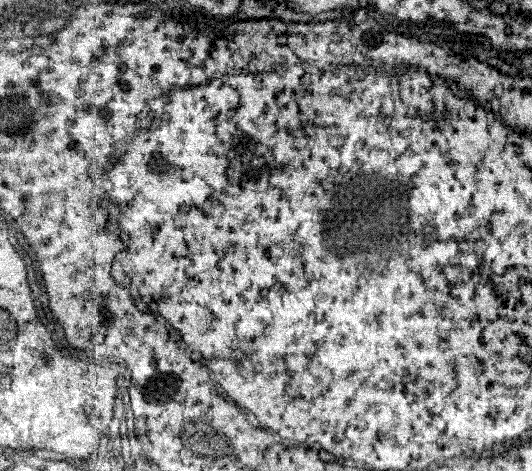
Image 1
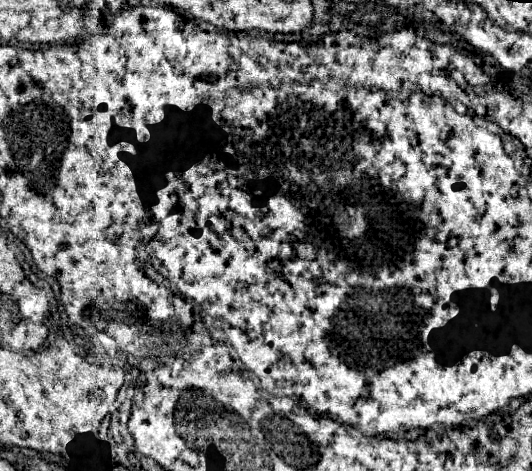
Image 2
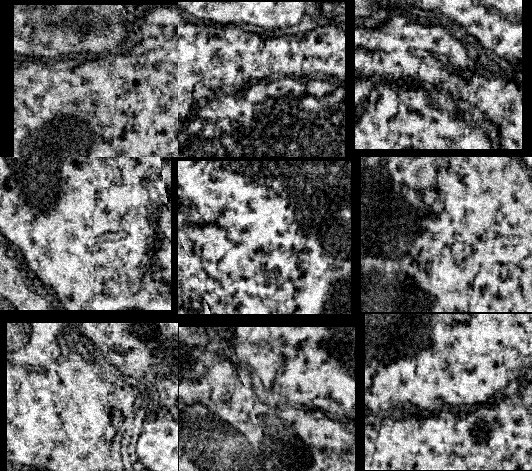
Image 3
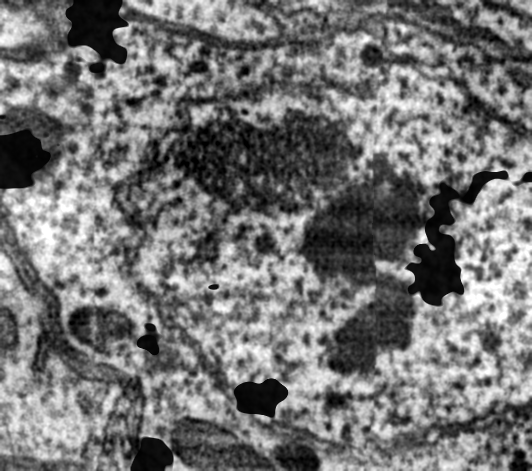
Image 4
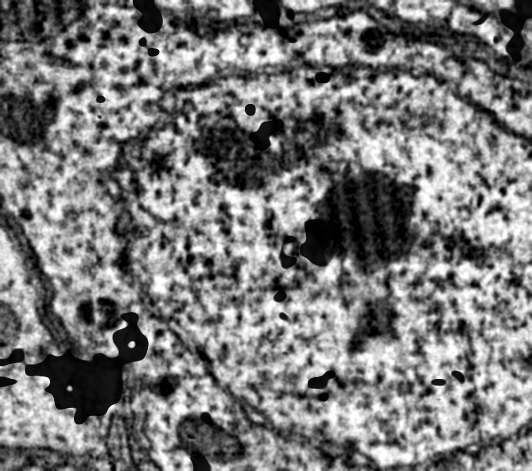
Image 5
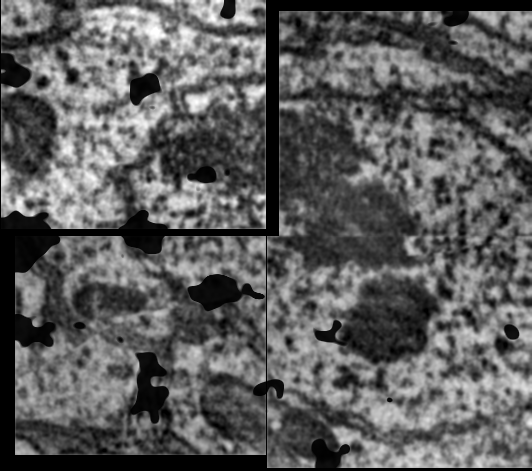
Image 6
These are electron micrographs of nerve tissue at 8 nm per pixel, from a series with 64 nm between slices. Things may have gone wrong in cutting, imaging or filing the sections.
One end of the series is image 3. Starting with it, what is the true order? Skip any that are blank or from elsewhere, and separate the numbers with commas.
3, 2, 6, 4, 5, 1

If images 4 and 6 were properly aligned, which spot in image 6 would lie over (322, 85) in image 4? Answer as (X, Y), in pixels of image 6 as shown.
(323, 88)

